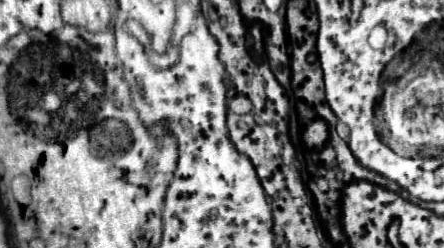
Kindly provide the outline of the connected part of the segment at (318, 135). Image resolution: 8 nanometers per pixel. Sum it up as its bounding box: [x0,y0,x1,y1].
[304,119,328,151]

